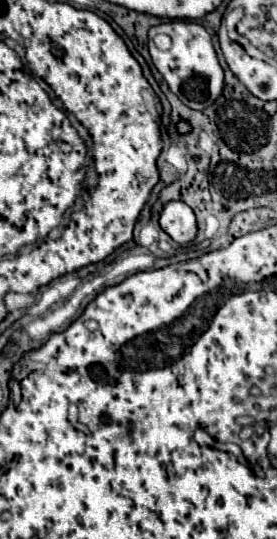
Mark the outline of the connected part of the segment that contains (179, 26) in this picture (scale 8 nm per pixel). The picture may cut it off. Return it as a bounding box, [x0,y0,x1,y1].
[149,19,223,109]

